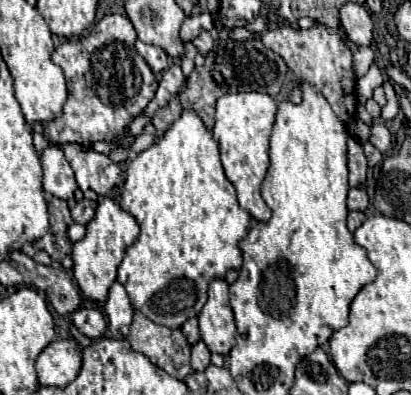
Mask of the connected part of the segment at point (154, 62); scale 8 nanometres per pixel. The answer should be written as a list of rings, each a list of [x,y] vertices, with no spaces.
[[[137,40],[135,46],[137,46],[137,52],[145,58],[145,62],[151,66],[151,70],[155,74],[163,72],[169,66],[169,56],[167,56],[167,52],[163,52],[163,48],[153,46],[153,44],[145,44],[141,40]]]

